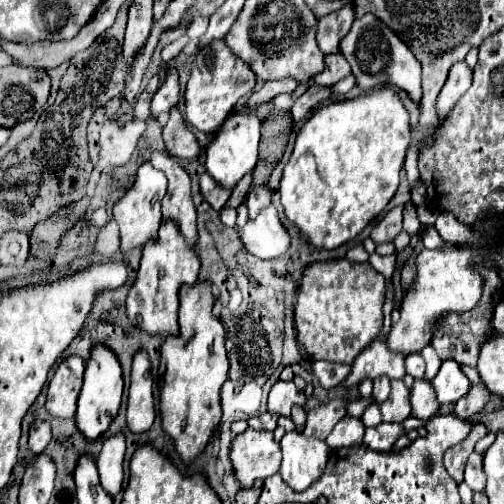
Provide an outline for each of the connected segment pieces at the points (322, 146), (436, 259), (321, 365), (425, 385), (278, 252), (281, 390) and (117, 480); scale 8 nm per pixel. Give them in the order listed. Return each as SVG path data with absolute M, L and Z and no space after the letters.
M392 88L368 90L358 98L318 108L298 130L294 152L282 174L280 194L288 220L292 220L300 232L320 248L334 250L356 238L392 200L410 142L410 116Z
M446 242L444 250L422 250L418 256L418 272L414 280L414 288L404 296L400 308L400 320L392 326L388 334L388 350L410 356L416 350L422 350L432 338L432 326L446 312L468 312L476 306L482 290L482 278L468 270L468 264L484 264L476 258L468 246L466 250L458 250L456 244Z
M312 362L312 374L320 382L324 390L332 390L334 386L340 384L340 378L348 374L350 366L334 366L332 362Z
M426 378L414 380L410 402L412 402L412 416L422 422L428 422L440 408L440 402L436 400L436 394Z
M274 206L264 208L256 220L242 228L242 244L250 254L262 260L280 258L288 252L290 234L280 222Z
M278 380L268 396L268 412L274 412L278 416L290 416L292 406L306 408L306 394L304 390L298 390L292 382Z
M112 436L104 440L102 452L96 460L98 466L98 476L100 476L100 484L102 488L114 498L120 488L122 488L122 460L124 460L124 436Z

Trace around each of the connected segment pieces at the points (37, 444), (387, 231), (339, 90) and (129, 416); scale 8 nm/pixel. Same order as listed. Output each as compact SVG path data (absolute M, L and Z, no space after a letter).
M36 420L32 426L30 426L30 440L28 440L28 448L38 456L46 450L46 446L50 444L52 440L52 434L50 434L50 424L48 422L42 422L42 420Z
M402 206L392 208L392 210L374 226L370 238L374 240L376 246L378 246L378 244L384 244L384 242L392 242L392 240L400 234L400 230L402 230L402 210L404 210Z
M353 74L343 78L338 83L332 86L332 92L335 95L340 95L348 92L356 84L356 79Z
M138 352L132 362L130 374L130 394L126 410L126 428L132 434L142 434L150 430L154 422L154 398L152 398L152 376L146 352Z

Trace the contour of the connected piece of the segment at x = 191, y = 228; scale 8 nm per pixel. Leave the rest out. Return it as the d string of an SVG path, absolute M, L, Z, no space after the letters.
M154 152L150 164L156 170L162 170L168 178L168 192L162 200L162 218L172 220L178 224L180 234L188 242L188 246L196 246L198 232L196 232L196 208L190 200L190 178L188 172L182 168L180 160L168 156L166 152Z

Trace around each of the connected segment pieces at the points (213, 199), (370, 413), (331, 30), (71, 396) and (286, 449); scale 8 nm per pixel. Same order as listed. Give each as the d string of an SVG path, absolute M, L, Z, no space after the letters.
M202 174L198 178L198 184L200 184L200 194L202 198L218 212L222 210L222 206L226 204L226 200L230 198L230 192L232 190L220 190L220 186L216 186L216 182L212 182L212 178L208 178L208 174Z
M376 402L366 406L364 414L360 416L360 420L362 420L362 424L364 424L366 428L372 428L372 426L378 426L378 424L380 424L380 410L378 410L378 408L380 408L380 406L376 406Z
M348 2L346 6L342 6L340 10L324 16L318 20L318 48L324 54L336 54L338 52L338 44L340 40L348 34L352 22L356 18L356 12L352 8L352 2Z
M70 356L60 362L54 378L48 384L46 412L54 418L72 418L76 412L76 400L82 390L84 362L80 356Z
M298 430L286 432L280 440L280 448L280 476L294 492L304 492L312 482L320 478L330 454L330 448L324 440L304 438Z

